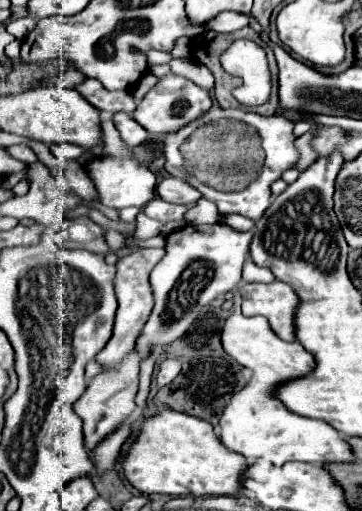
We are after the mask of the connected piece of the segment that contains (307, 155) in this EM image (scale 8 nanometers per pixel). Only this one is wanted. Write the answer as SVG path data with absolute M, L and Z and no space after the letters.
M309 131L301 137L299 137L298 139L296 139L295 141L295 145L298 148L300 154L295 169L299 172L303 172L318 158L318 154L316 153L316 151L314 151L314 148L311 146L312 139L312 132Z

